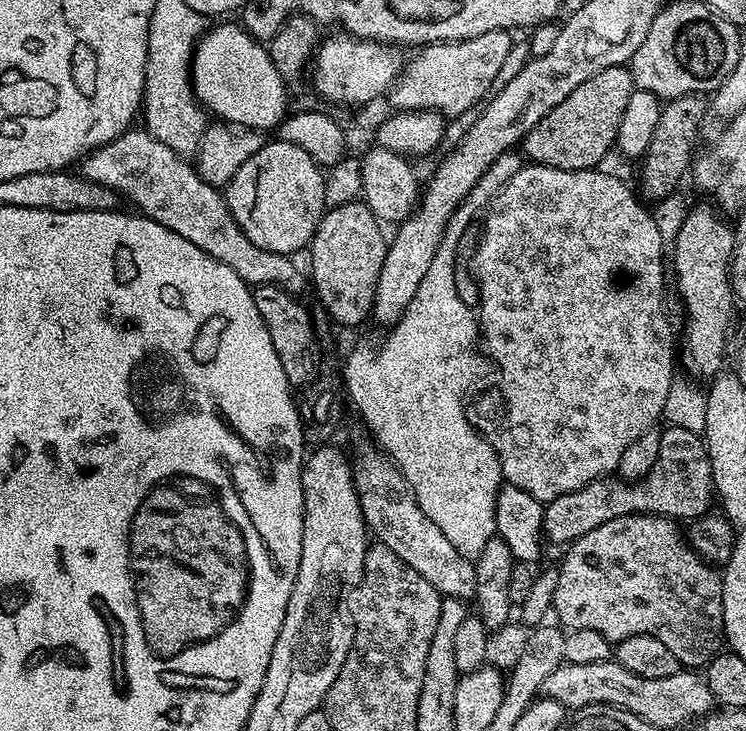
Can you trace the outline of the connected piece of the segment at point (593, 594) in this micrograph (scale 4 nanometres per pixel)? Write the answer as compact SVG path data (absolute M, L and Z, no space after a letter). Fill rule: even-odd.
M635 512L632 516L614 518L610 522L602 522L598 530L590 530L590 534L582 534L573 544L567 545L564 561L558 564L558 587L554 590L554 602L551 611L561 625L568 630L598 630L602 638L613 642L619 642L626 638L634 638L634 634L650 634L650 638L658 638L674 658L685 669L700 670L712 661L713 656L719 656L725 647L724 639L724 603L722 602L722 590L724 589L724 577L713 565L703 560L688 544L681 525L675 520L669 520L667 516L648 516L645 512Z

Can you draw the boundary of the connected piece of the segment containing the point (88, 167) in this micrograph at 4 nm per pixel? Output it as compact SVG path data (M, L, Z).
M136 131L124 132L106 146L89 152L79 165L79 175L113 188L117 197L124 199L125 196L130 203L137 204L140 207L137 209L149 220L174 230L174 234L182 234L186 242L194 242L198 250L206 250L218 258L218 262L226 262L249 286L277 284L287 292L299 293L299 288L306 284L306 276L300 273L292 256L254 246L254 242L242 234L242 226L238 226L234 214L230 214L223 191L217 185L207 184L185 157L158 142L148 131Z

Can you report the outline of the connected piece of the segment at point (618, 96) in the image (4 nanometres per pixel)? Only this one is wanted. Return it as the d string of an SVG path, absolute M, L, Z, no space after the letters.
M624 66L607 68L594 74L594 78L586 78L566 102L558 102L558 106L554 106L554 110L524 136L523 155L531 163L554 170L592 170L603 165L600 163L604 155L613 151L618 122L622 122L622 113L633 90L632 73Z

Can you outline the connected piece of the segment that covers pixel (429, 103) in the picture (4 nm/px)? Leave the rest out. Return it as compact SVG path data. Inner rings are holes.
M490 30L490 34L478 34L478 38L423 45L396 77L390 89L391 107L398 112L438 112L445 118L471 113L471 108L475 109L492 92L494 78L502 62L506 62L513 43L511 31Z

